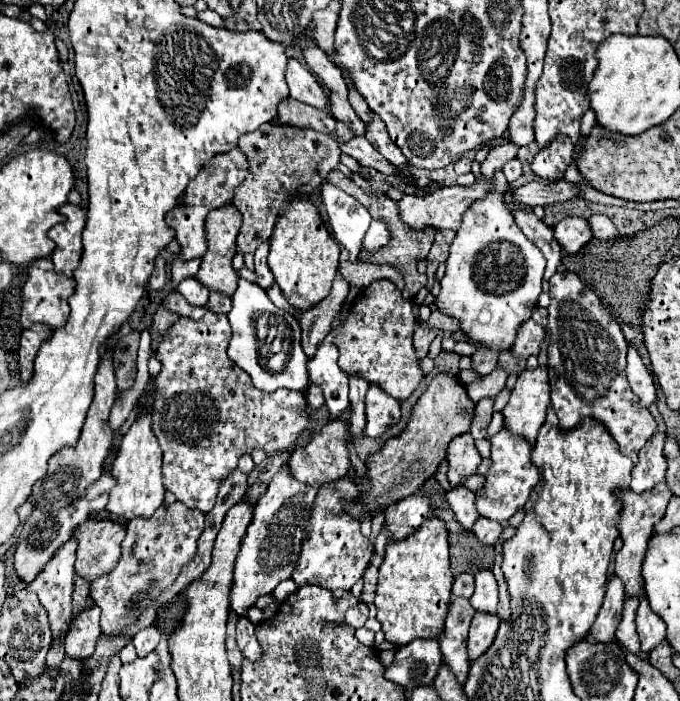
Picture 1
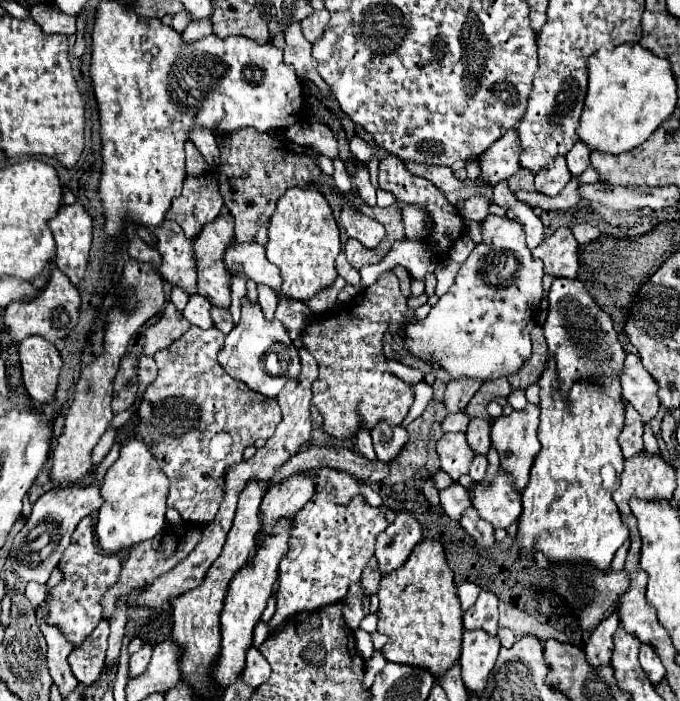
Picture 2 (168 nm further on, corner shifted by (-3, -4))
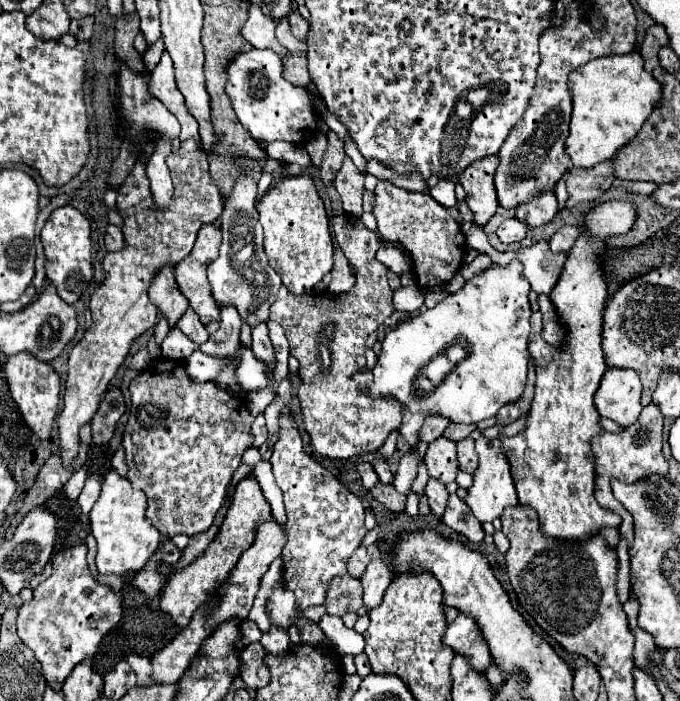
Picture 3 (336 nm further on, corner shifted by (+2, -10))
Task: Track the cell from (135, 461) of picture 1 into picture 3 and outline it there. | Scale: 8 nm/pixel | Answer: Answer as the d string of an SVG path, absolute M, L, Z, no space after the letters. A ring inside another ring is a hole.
M111 469L103 477L103 489L99 501L93 505L89 519L91 519L91 533L97 541L97 569L101 573L127 573L139 571L157 551L161 541L161 533L145 519L147 511L147 497L143 491L133 489L127 477L121 477L115 469Z

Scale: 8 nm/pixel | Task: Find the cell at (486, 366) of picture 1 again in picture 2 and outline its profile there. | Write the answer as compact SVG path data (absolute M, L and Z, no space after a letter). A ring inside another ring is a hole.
M452 381L446 387L442 403L448 413L458 413L468 405L468 401L474 397L476 391L478 391L478 385L474 385L474 381Z

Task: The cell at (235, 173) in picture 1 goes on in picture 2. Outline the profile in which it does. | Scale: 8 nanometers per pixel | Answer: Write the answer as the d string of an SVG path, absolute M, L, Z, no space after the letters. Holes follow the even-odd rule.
M164 221L156 229L158 237L158 253L162 255L160 275L176 285L182 287L188 295L196 293L196 259L192 249L192 239L186 239L180 231L176 221Z

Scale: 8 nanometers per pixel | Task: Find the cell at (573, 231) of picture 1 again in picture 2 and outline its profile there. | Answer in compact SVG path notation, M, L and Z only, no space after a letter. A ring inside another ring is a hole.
M560 227L546 237L542 245L532 249L532 255L544 261L544 273L554 277L574 279L578 269L578 241L568 227Z

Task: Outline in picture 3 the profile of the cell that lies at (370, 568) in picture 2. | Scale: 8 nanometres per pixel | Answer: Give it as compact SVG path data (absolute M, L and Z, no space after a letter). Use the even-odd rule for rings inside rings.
M359 547L359 549L351 555L351 559L347 561L347 571L349 571L349 575L355 577L355 579L359 579L359 577L365 573L369 561L371 561L371 557L369 557L369 553L367 553L367 547Z

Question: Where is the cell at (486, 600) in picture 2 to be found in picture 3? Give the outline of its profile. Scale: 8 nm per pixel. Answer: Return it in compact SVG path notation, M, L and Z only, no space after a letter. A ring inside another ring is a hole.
M461 613L455 621L449 623L443 643L449 645L455 653L469 657L473 669L487 671L491 655L489 655L489 647L485 643L485 637L481 635L481 629L477 627L475 619Z

